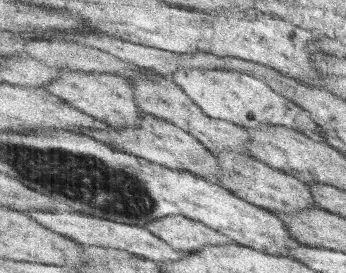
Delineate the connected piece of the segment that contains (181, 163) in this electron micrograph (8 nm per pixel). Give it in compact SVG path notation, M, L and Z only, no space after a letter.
M147 115L145 126L139 128L109 128L109 129L79 129L79 133L92 136L98 141L106 142L118 150L135 156L146 157L148 161L164 165L170 169L189 171L203 178L218 181L220 175L220 161L194 134L174 126L168 120Z

